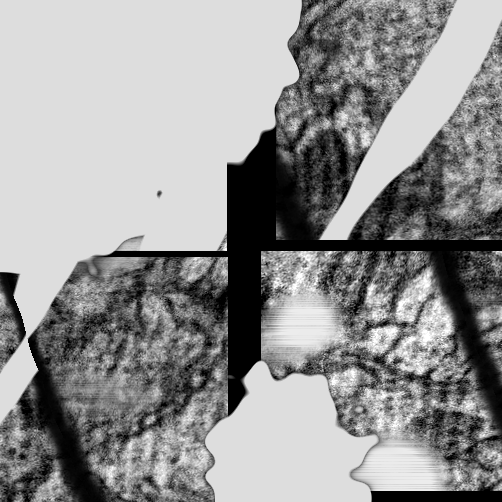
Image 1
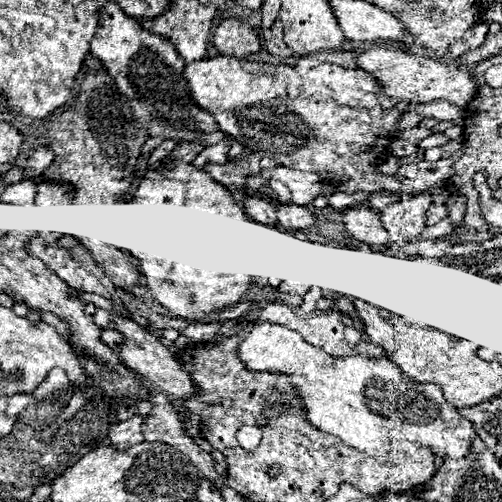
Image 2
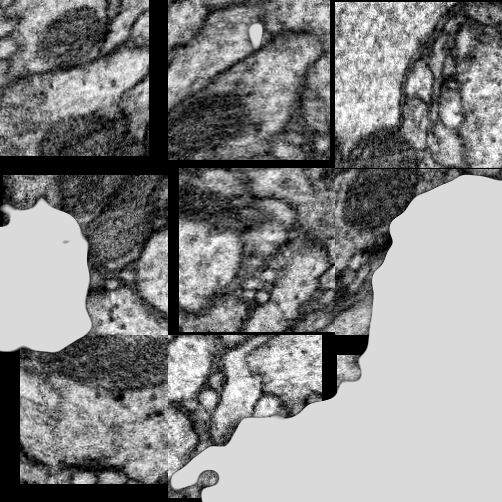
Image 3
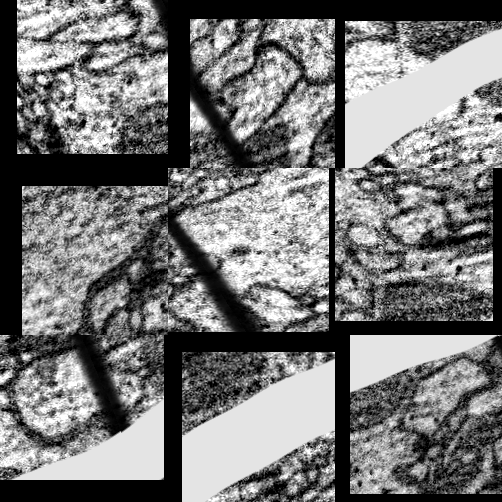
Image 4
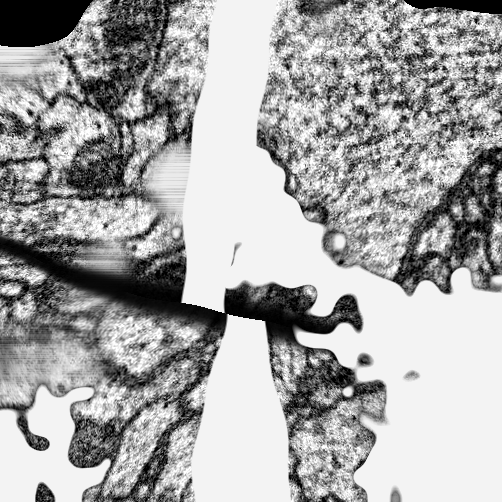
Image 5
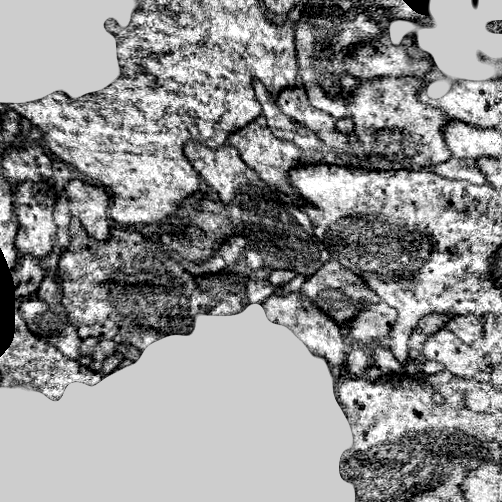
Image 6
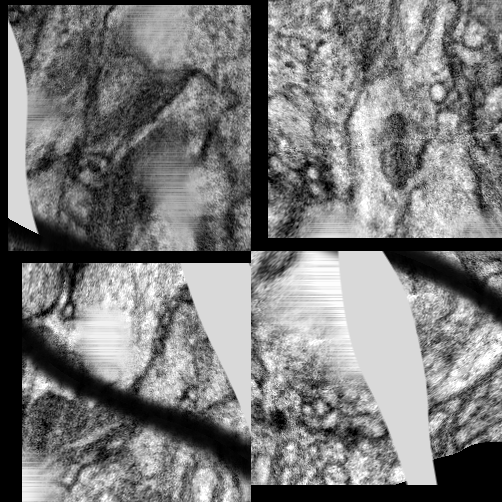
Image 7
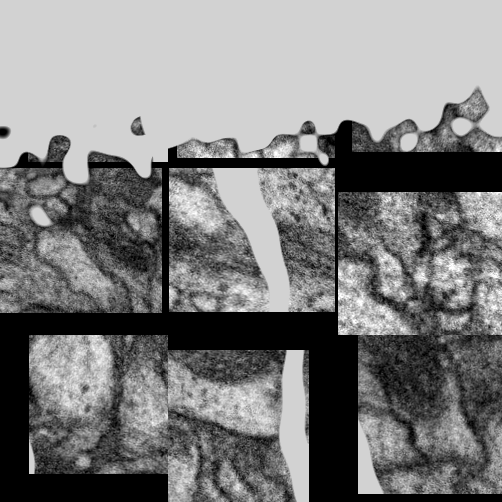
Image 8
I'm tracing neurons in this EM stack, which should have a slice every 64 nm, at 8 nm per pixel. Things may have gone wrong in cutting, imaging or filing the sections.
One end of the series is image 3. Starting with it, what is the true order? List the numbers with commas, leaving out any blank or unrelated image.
3, 5, 4, 6, 8, 7, 2, 1

